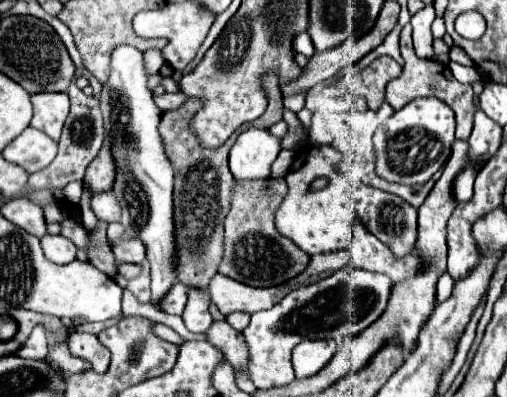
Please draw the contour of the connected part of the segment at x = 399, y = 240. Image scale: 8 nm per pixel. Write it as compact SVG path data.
M361 186L355 192L355 206L357 218L367 226L367 230L371 230L371 234L375 234L385 246L389 246L395 252L395 256L411 252L411 248L417 242L417 210L411 204L407 204L395 194L371 186Z

